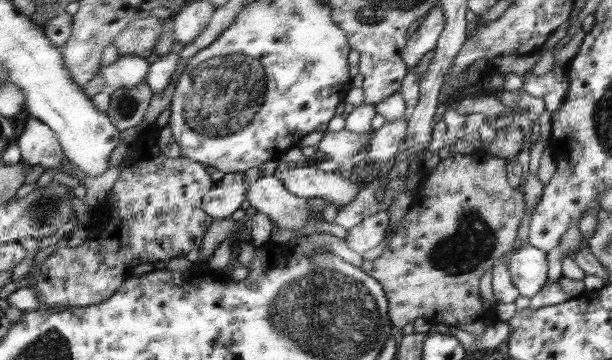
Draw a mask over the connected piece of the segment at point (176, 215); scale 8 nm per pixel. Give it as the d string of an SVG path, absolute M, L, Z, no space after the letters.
M159 130L144 131L130 145L128 155L119 164L121 171L118 180L107 194L107 198L93 207L86 241L76 247L59 246L41 266L37 267L36 260L32 261L26 279L29 274L34 274L36 283L30 287L39 294L45 307L63 305L85 307L100 304L121 288L138 265L188 257L190 252L201 248L209 226L215 221L215 218L204 209L204 196L213 188L210 174L206 172L206 166L191 158L184 156L169 158L163 153L149 153L148 150L152 148L147 146L150 143L153 146L153 143L158 141L158 135Z

